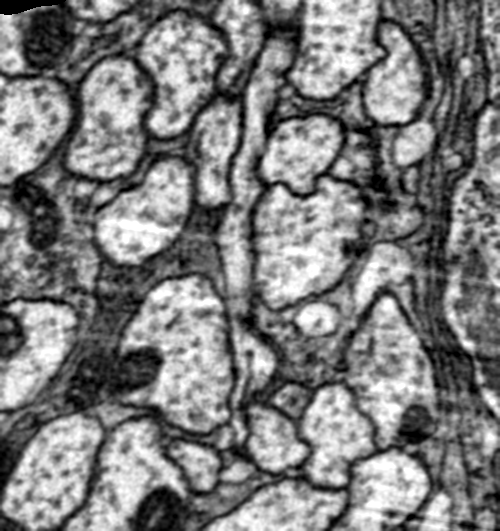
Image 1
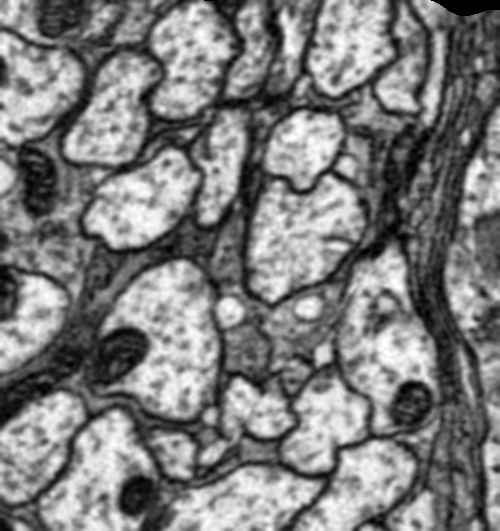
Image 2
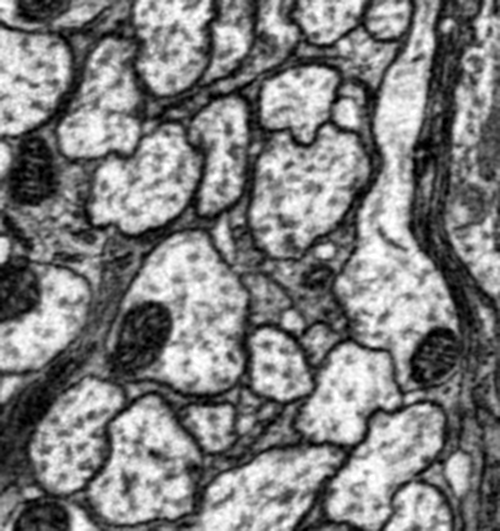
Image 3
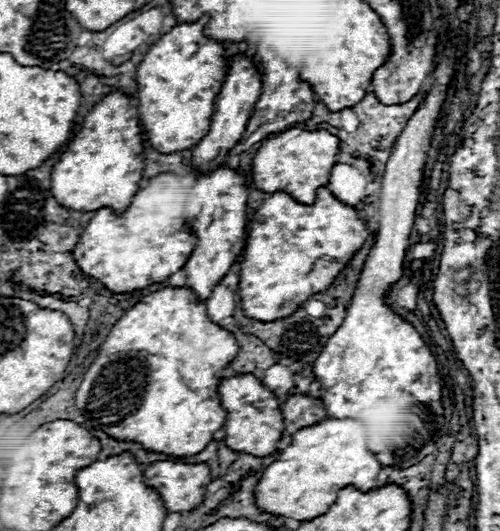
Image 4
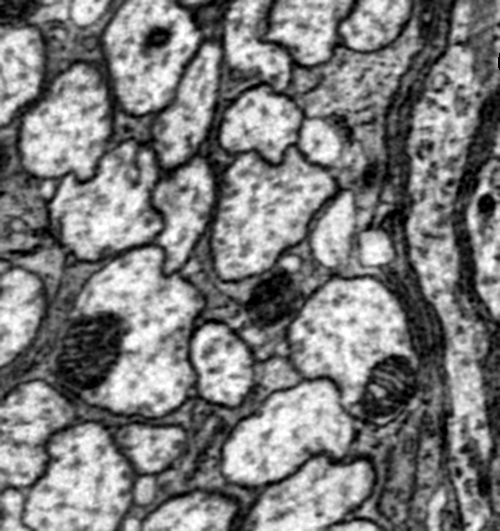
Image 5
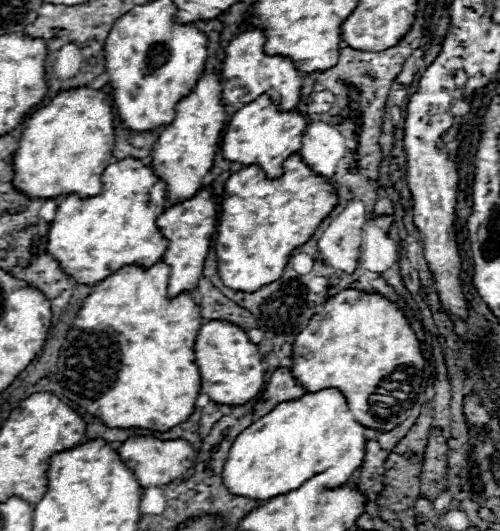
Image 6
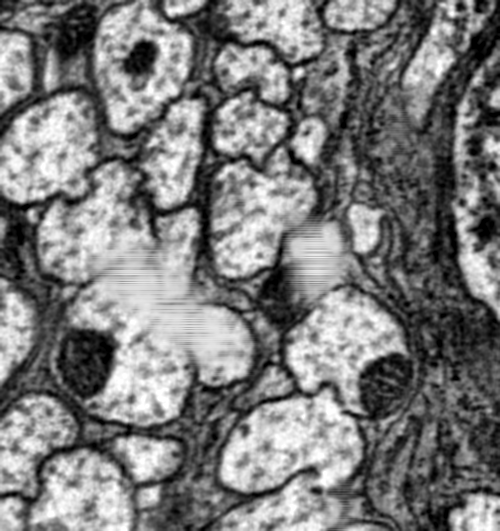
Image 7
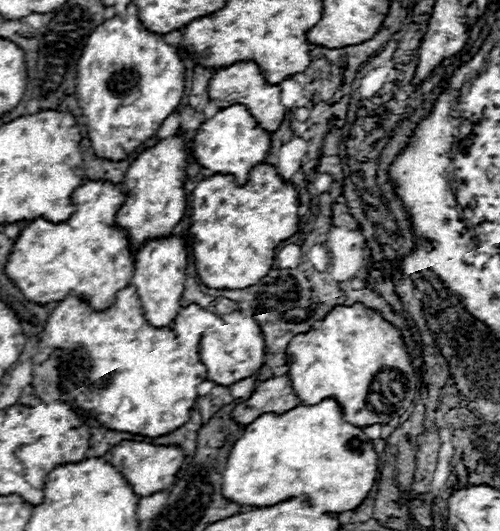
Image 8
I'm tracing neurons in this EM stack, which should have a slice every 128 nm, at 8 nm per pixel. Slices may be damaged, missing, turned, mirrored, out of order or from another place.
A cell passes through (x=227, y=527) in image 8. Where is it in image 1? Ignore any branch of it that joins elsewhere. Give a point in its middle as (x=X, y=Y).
(x=386, y=492)

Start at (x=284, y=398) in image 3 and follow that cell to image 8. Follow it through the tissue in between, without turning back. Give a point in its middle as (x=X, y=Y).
(x=233, y=347)

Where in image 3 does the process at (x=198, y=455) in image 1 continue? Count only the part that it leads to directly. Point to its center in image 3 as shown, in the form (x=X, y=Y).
(x=213, y=425)

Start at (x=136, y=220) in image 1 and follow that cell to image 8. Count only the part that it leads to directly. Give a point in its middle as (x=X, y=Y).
(x=89, y=256)

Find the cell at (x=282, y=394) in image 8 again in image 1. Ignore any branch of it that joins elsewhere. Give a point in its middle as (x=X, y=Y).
(x=291, y=399)

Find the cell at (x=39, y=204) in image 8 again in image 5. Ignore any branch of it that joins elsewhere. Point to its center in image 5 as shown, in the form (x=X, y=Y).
(x=68, y=133)

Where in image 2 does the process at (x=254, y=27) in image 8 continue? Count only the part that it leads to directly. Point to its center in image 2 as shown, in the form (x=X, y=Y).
(x=351, y=44)

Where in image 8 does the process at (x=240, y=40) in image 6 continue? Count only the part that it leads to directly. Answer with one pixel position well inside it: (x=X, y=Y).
(x=263, y=99)

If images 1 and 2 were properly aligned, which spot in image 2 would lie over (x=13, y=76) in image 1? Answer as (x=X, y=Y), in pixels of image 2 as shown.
(x=35, y=41)

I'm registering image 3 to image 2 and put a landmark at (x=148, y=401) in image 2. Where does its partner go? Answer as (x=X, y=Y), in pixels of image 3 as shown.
(x=187, y=370)

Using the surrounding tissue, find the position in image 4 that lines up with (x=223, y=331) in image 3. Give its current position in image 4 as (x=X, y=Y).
(x=209, y=385)

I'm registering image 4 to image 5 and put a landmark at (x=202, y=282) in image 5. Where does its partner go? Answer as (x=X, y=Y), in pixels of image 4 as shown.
(x=223, y=326)

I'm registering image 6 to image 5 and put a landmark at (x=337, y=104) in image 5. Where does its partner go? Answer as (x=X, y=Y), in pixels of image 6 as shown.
(x=347, y=110)

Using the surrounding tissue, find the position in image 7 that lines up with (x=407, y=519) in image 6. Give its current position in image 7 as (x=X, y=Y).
(x=409, y=506)

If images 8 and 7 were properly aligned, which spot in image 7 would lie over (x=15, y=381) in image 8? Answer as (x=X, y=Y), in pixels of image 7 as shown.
(x=27, y=372)

